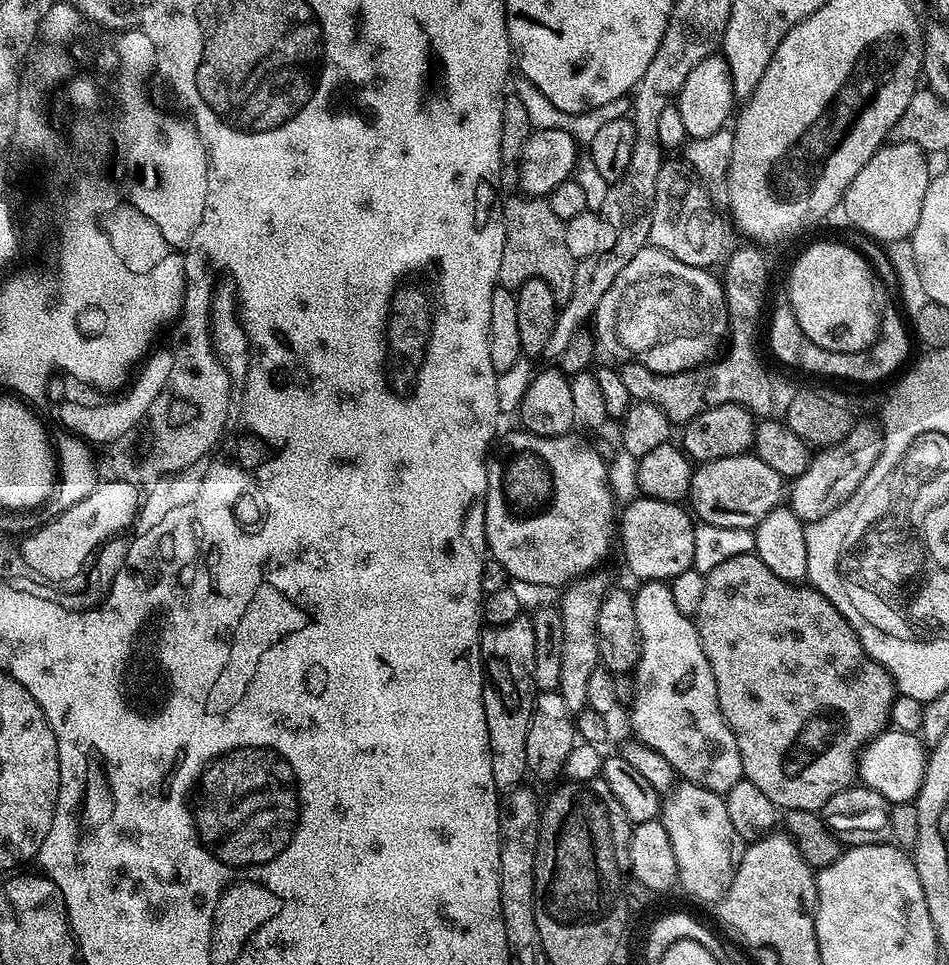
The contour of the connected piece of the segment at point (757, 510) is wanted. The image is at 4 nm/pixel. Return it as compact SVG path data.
M754 454L703 461L692 473L688 500L695 519L702 524L723 528L755 529L770 514L781 507L780 495L786 492L785 477L766 466Z

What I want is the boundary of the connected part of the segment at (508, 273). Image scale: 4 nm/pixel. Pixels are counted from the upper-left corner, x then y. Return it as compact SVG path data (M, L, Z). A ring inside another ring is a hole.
M539 196L503 197L504 225L506 226L506 246L502 250L502 266L500 267L499 287L517 289L522 282L530 278L538 278L554 290L557 301L570 298L570 290L574 290L574 270L576 259L566 246L565 221L550 210L547 199Z

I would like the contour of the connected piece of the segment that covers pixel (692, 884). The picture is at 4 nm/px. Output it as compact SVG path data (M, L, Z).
M677 783L671 795L663 801L662 819L666 826L666 834L670 834L670 846L674 846L674 862L678 862L679 887L684 887L696 900L723 900L730 882L734 882L734 874L742 862L746 847L746 842L738 834L738 830L734 830L734 822L730 822L730 814L726 814L724 796L719 792L699 788L696 784Z

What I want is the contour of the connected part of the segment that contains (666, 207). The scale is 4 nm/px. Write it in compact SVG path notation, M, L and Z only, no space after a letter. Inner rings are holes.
M665 159L658 170L658 186L654 189L654 210L648 235L651 247L678 258L678 262L686 262L686 266L715 269L715 264L719 265L725 259L729 247L719 210L688 161Z

